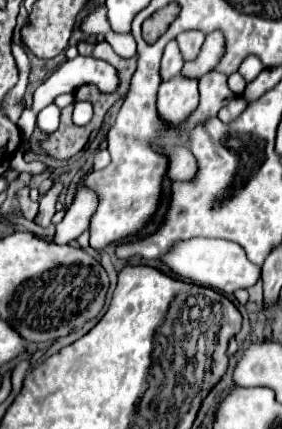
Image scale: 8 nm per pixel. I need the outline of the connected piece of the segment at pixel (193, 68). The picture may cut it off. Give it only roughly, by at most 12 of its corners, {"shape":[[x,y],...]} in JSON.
{"shape":[[221,31],[207,35],[199,55],[181,69],[187,77],[203,77],[223,57]]}

